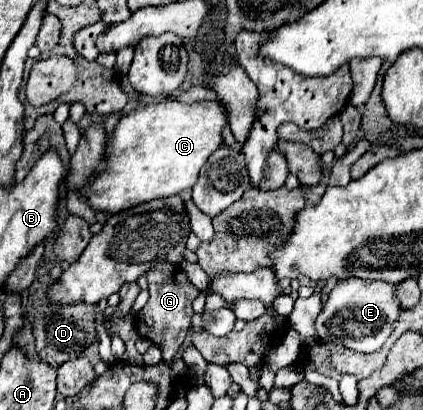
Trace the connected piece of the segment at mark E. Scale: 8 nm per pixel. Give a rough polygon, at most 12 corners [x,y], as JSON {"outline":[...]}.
{"outline":[[339,281],[317,337],[381,349],[399,313],[395,285]]}

